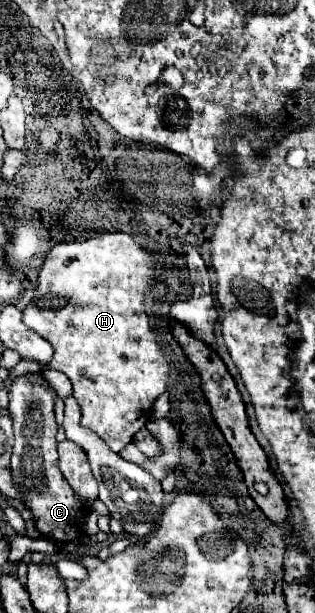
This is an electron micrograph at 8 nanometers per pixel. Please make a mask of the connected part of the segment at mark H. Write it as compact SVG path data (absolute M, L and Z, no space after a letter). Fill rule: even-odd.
M99 233L83 241L63 241L47 253L35 297L23 311L23 323L55 349L49 367L63 371L73 383L73 397L81 405L81 425L95 431L115 453L133 441L133 435L147 423L155 399L167 387L169 365L149 327L143 299L155 281L169 285L176 293L182 283L169 271L157 271L157 265L167 263L155 259L151 249L141 247L127 233Z

